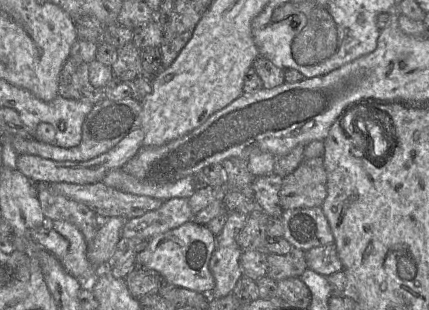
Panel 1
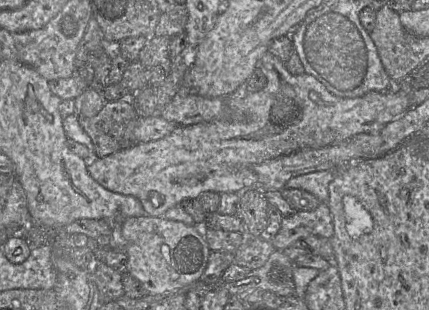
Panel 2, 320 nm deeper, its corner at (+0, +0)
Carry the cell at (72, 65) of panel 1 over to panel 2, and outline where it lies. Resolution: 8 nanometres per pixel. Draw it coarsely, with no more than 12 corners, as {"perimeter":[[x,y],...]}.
{"perimeter":[[130,98],[106,101],[96,116],[78,115],[103,158],[136,144]]}

